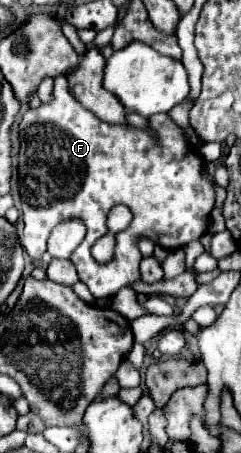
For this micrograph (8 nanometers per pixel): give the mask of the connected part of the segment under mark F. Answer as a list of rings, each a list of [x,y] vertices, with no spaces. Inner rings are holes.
[[[57,77],[57,79],[55,79],[53,93],[51,93],[51,101],[43,103],[43,105],[37,107],[37,109],[27,109],[27,111],[23,113],[21,123],[19,123],[19,195],[21,195],[21,209],[23,209],[23,211],[21,211],[21,213],[23,213],[21,217],[23,217],[23,223],[25,223],[25,227],[23,227],[23,231],[21,231],[21,237],[19,237],[21,247],[25,247],[25,251],[29,253],[29,257],[37,261],[37,259],[41,259],[41,255],[45,253],[47,237],[49,237],[51,229],[53,229],[59,221],[69,219],[69,217],[79,217],[79,219],[83,219],[85,225],[87,225],[87,235],[85,235],[85,239],[81,241],[81,245],[73,251],[73,265],[75,265],[75,269],[77,269],[77,273],[79,273],[79,279],[89,287],[89,291],[91,291],[97,299],[113,297],[121,287],[140,280],[140,273],[133,272],[133,266],[138,267],[141,261],[141,253],[139,253],[139,247],[137,247],[137,243],[139,243],[141,237],[151,239],[155,245],[159,245],[159,247],[163,247],[163,249],[179,249],[179,247],[185,247],[185,245],[191,243],[191,241],[197,241],[197,239],[199,239],[203,233],[207,233],[207,229],[209,229],[209,215],[211,215],[213,203],[215,203],[215,189],[213,189],[211,181],[209,181],[207,175],[205,175],[205,165],[203,165],[205,161],[203,161],[203,157],[199,155],[199,151],[195,151],[195,149],[183,139],[183,129],[181,129],[179,125],[175,125],[175,123],[169,119],[169,115],[153,115],[153,117],[149,117],[147,123],[149,123],[149,125],[147,125],[145,129],[137,129],[137,127],[123,125],[123,123],[111,125],[111,123],[99,121],[91,111],[87,111],[87,109],[69,93],[69,89],[67,89],[67,79],[63,79],[63,77]],[[119,203],[123,203],[123,205],[127,205],[127,207],[131,209],[133,221],[129,223],[127,229],[123,229],[123,231],[119,231],[119,233],[115,235],[115,255],[113,255],[111,261],[107,261],[107,263],[101,265],[101,263],[97,263],[97,261],[93,259],[91,247],[95,245],[95,241],[97,241],[99,237],[107,235],[107,231],[109,231],[109,229],[107,229],[107,213],[109,213],[111,207],[115,207],[115,205],[119,205]]]

